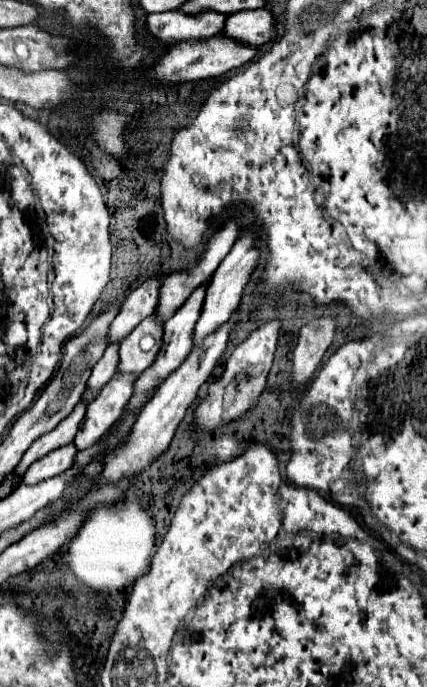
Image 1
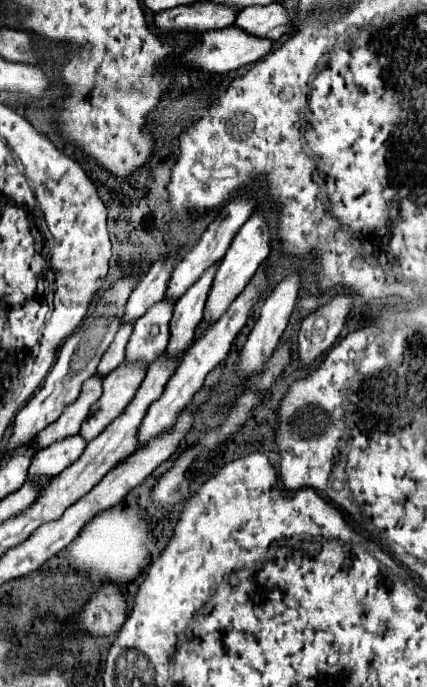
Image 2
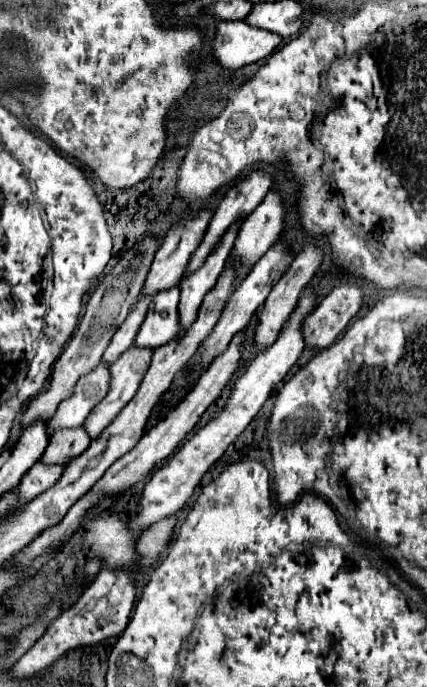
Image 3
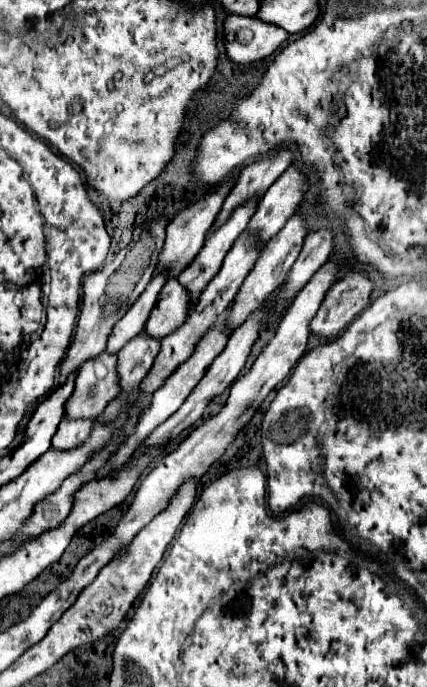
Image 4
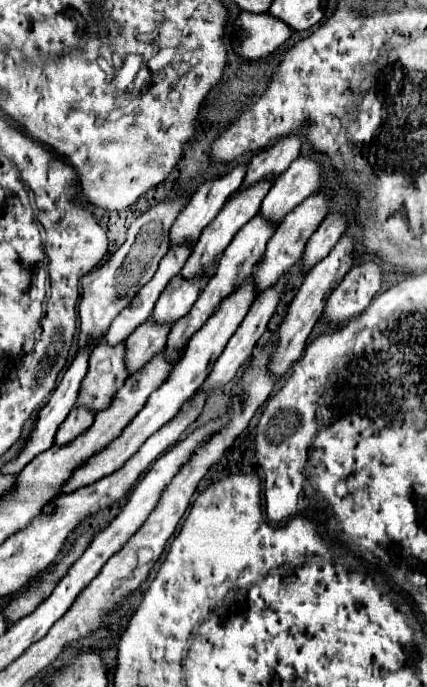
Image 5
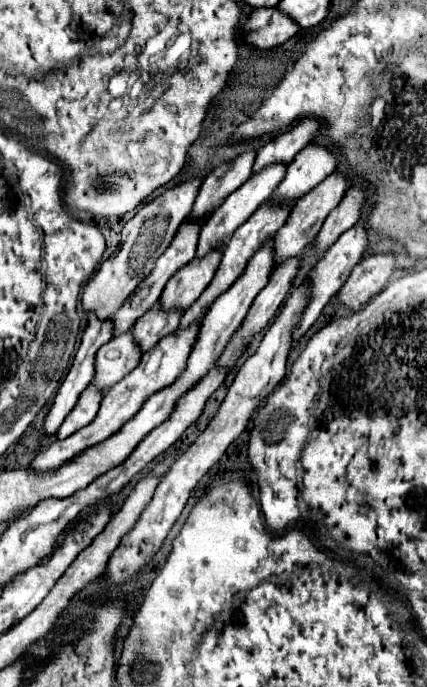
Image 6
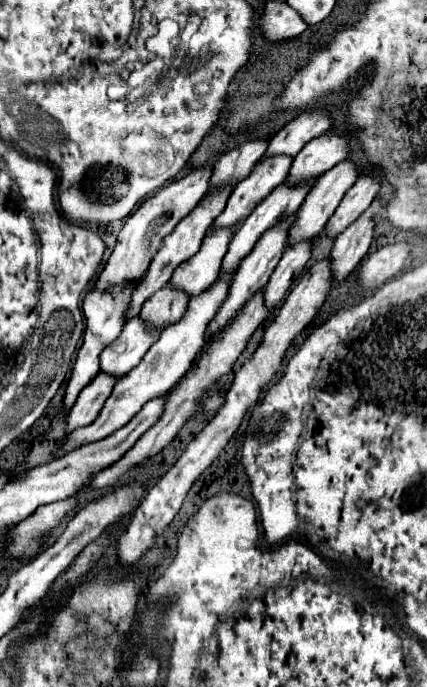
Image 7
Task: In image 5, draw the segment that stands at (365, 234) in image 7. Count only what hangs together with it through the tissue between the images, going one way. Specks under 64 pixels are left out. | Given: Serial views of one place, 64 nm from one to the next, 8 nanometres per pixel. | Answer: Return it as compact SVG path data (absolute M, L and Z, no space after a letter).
M344 234L338 244L332 248L332 252L320 260L304 278L304 284L300 286L296 298L292 300L290 308L288 308L288 314L284 318L284 322L280 324L280 340L278 340L278 348L276 348L276 354L270 362L270 368L274 372L274 376L284 376L288 366L292 362L296 362L304 350L304 344L306 344L306 338L308 334L312 332L316 320L320 318L324 306L326 306L326 300L328 296L334 292L334 288L342 282L342 278L346 276L346 272L352 268L354 264L354 246L356 246L356 238L354 236L348 236Z

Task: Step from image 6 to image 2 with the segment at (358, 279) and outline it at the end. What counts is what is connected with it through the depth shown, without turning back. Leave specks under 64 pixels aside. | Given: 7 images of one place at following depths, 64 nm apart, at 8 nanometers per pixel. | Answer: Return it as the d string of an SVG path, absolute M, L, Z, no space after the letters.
M342 292L304 318L298 332L298 356L304 364L312 364L318 356L334 346L350 310L352 294Z

